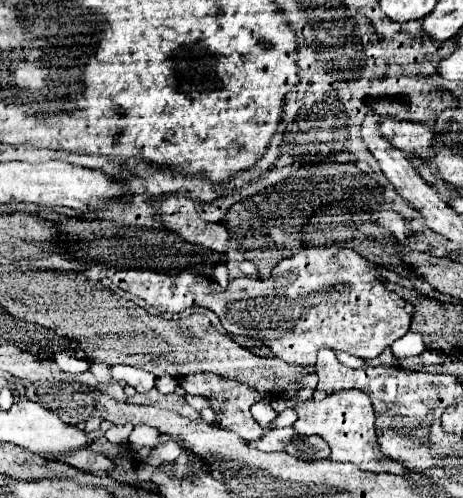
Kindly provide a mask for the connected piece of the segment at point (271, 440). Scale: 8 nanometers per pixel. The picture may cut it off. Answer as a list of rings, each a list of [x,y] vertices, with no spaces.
[[[281,428],[281,430],[267,430],[263,434],[263,438],[259,440],[261,446],[259,450],[263,452],[277,452],[277,450],[285,450],[285,446],[289,444],[289,440],[295,436],[295,430],[289,428]]]

